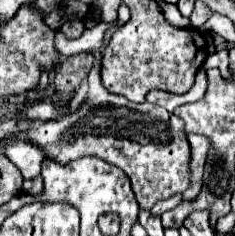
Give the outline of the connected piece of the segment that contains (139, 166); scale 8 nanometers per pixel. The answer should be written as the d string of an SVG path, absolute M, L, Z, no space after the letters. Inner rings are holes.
M119 21L100 22L91 29L85 29L81 37L70 40L60 30L56 31L54 45L60 55L72 56L82 52L95 55L93 68L87 78L87 101L65 119L41 123L37 129L29 129L19 135L31 139L45 151L47 157L59 163L69 163L81 155L97 155L107 163L117 165L129 175L137 203L143 209L151 209L157 201L175 193L183 193L189 187L189 143L185 139L183 121L177 115L159 105L133 103L123 95L109 93L103 87L100 65L97 63L101 62L104 35L109 29L120 25Z

